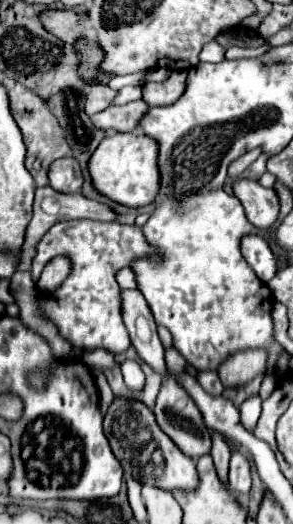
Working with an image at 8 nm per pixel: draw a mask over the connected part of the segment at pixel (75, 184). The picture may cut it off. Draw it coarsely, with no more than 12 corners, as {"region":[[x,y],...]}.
{"region":[[73,157],[49,167],[49,187],[77,193],[83,173]]}

